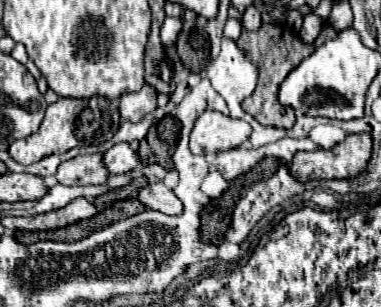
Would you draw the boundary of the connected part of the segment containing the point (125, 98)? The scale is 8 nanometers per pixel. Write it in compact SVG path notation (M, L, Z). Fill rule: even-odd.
M144 85L138 93L126 93L120 97L120 115L132 123L138 123L146 113L156 109L156 91L154 87Z

